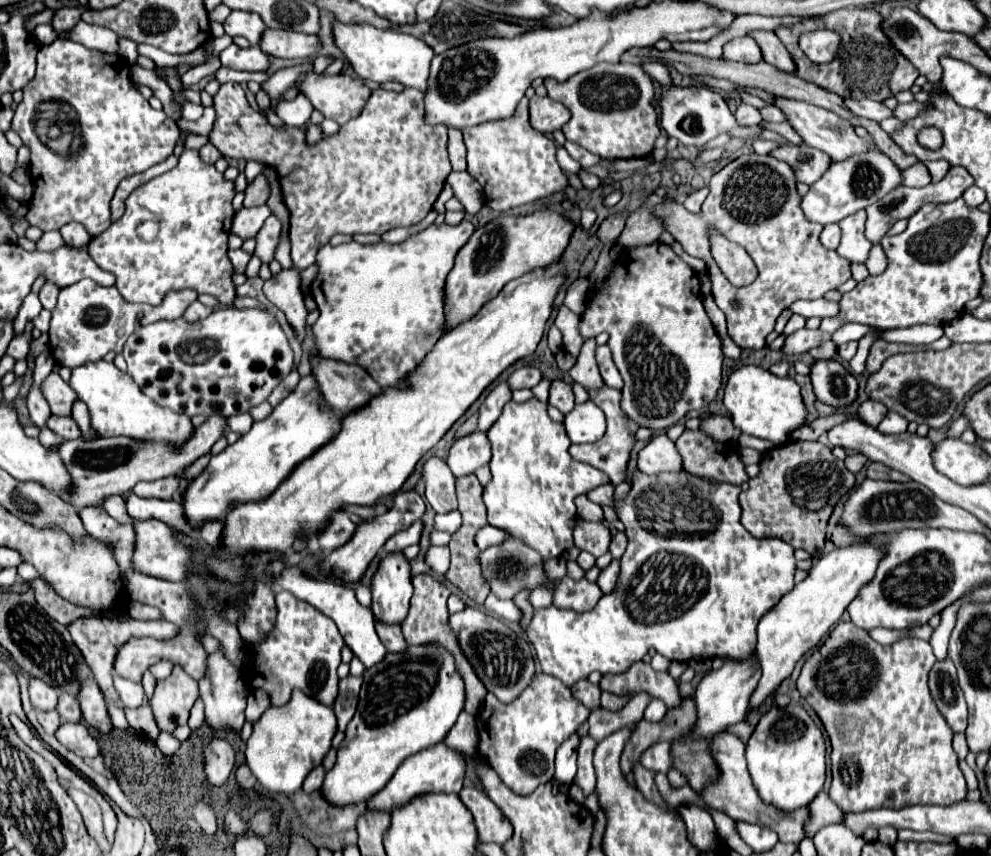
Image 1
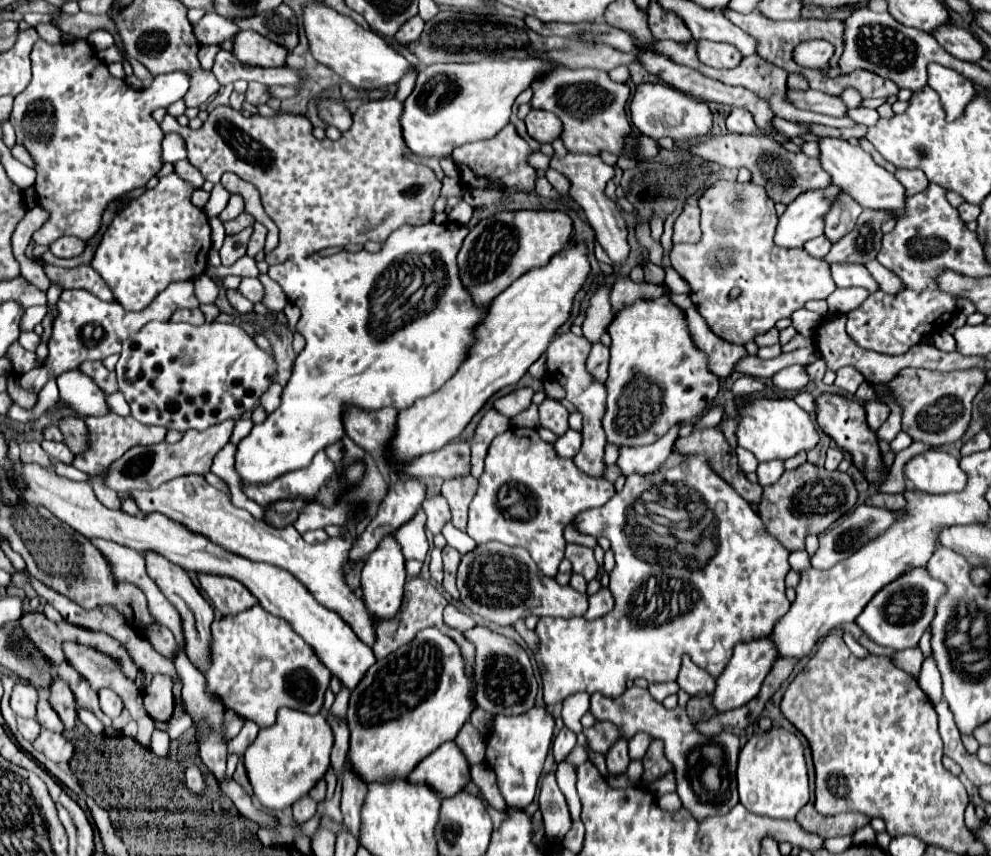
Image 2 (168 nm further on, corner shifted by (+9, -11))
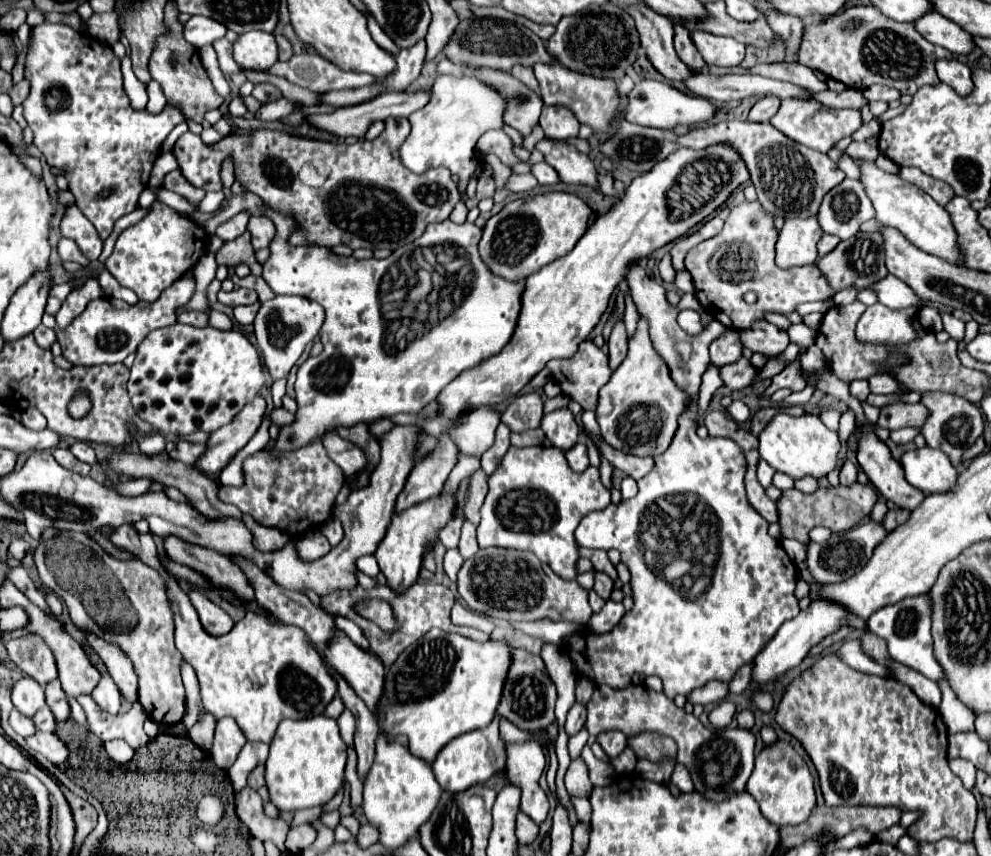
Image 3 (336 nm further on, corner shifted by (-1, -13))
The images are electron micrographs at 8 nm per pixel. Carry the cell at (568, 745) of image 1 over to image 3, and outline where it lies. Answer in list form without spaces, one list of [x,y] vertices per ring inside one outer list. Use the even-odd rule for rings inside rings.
[[[575,701],[573,707],[571,707],[569,713],[567,713],[567,723],[565,723],[565,731],[567,731],[567,735],[575,735],[577,731],[581,731],[583,721],[585,721],[585,713],[587,713],[585,705],[579,703],[579,701]]]

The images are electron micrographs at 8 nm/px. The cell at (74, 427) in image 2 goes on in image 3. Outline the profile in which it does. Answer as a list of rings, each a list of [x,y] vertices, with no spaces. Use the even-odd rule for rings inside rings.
[[[123,451],[123,453],[117,453],[111,457],[111,469],[115,469],[117,473],[123,473],[123,475],[129,475],[129,477],[153,477],[155,481],[163,483],[163,485],[171,485],[175,489],[179,489],[193,505],[195,511],[199,511],[205,519],[213,521],[213,519],[227,519],[227,517],[233,517],[233,519],[243,519],[243,515],[239,513],[239,509],[235,509],[233,505],[225,505],[225,503],[219,503],[217,501],[217,485],[205,477],[203,473],[197,473],[191,465],[185,465],[181,461],[169,461],[167,463],[167,453],[159,455],[159,457],[147,457],[147,455],[135,455],[131,451]]]

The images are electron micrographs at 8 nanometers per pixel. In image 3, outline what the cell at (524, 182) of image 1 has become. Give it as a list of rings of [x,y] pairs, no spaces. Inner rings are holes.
[[[503,129],[487,131],[477,143],[477,151],[479,153],[495,153],[509,167],[519,163],[519,159],[513,155],[513,141],[505,135]]]

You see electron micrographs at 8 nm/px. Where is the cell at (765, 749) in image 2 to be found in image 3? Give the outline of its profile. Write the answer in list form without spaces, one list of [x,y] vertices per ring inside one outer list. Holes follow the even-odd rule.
[[[777,741],[773,745],[765,747],[755,757],[755,767],[747,781],[747,791],[757,799],[759,807],[761,807],[761,815],[779,827],[781,825],[799,825],[799,823],[807,821],[811,809],[815,807],[813,777],[805,765],[805,761],[785,741]]]

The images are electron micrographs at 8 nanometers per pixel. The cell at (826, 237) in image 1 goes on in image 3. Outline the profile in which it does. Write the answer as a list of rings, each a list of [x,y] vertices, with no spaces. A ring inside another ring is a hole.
[[[823,235],[821,241],[817,243],[817,251],[819,251],[819,257],[823,257],[823,253],[829,253],[831,249],[835,249],[835,245],[839,243],[841,239],[835,237],[835,235]]]

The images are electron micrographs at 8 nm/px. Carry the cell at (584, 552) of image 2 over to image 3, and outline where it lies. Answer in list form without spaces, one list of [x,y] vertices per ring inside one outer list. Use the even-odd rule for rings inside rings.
[[[597,573],[595,575],[595,593],[601,597],[601,599],[605,599],[605,601],[609,601],[609,597],[611,597],[611,591],[613,591],[613,579],[609,577],[609,575],[605,575],[605,573]]]

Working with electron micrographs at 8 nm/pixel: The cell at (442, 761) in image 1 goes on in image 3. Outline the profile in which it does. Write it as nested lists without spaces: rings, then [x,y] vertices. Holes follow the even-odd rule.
[[[497,715],[491,725],[455,737],[447,747],[439,751],[439,755],[433,761],[433,773],[441,789],[451,793],[461,793],[463,789],[469,789],[475,783],[487,783],[493,775],[505,769],[507,751],[505,751],[505,741],[499,735],[499,719],[501,717]]]

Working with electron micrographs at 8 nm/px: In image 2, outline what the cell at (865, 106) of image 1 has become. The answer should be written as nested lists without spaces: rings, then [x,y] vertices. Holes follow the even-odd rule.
[[[813,89],[787,91],[787,97],[789,97],[789,103],[793,103],[799,109],[809,109],[809,111],[831,115],[831,117],[845,117],[847,115],[847,107],[841,101],[841,97],[825,95],[825,93],[813,91]]]

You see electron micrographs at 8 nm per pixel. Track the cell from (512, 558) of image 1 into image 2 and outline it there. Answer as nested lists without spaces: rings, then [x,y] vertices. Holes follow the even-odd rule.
[[[483,543],[477,545],[471,553],[463,555],[459,571],[457,571],[457,589],[461,593],[461,603],[469,607],[471,613],[481,615],[487,621],[493,621],[497,625],[513,625],[519,617],[537,615],[537,617],[583,617],[587,611],[587,595],[575,591],[573,587],[561,587],[555,579],[543,575],[539,567],[533,563],[529,553],[525,549],[509,547],[503,543]]]

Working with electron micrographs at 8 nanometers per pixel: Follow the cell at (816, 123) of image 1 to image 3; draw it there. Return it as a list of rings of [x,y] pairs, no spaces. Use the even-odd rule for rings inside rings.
[[[863,161],[861,181],[867,189],[867,195],[875,207],[875,211],[877,211],[877,221],[899,229],[905,235],[905,239],[911,245],[915,245],[917,249],[921,249],[929,255],[935,255],[951,265],[965,267],[963,251],[959,249],[957,231],[951,223],[949,213],[941,205],[937,205],[927,193],[923,193],[915,185],[907,185],[907,181],[903,181],[899,175],[891,175],[891,173],[877,169],[877,165],[873,161]]]

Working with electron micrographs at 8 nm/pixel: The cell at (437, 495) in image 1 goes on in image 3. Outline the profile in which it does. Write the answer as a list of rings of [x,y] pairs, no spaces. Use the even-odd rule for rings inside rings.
[[[457,515],[449,521],[449,525],[445,529],[441,529],[441,543],[447,547],[447,549],[457,549],[459,545],[459,535],[461,535],[461,523],[463,523],[463,517]]]

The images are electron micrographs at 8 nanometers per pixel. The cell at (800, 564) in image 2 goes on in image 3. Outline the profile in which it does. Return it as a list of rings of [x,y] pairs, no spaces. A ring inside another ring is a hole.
[[[785,539],[783,549],[795,559],[795,563],[801,563],[803,557],[805,557],[805,545],[799,543],[799,541],[795,541],[795,539]]]

